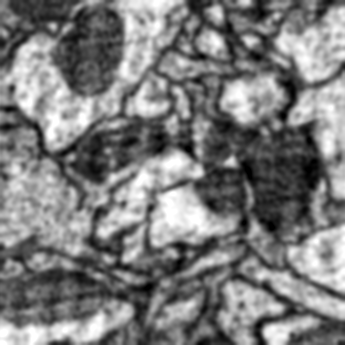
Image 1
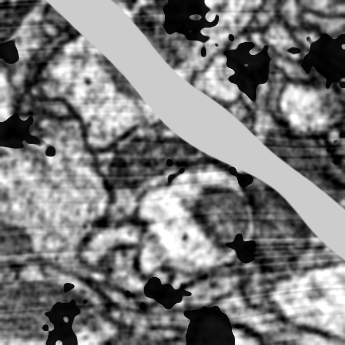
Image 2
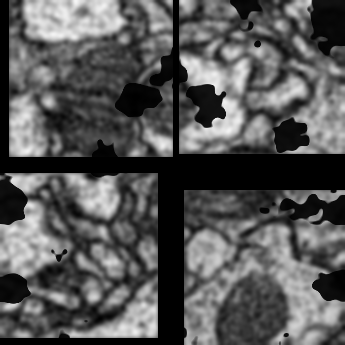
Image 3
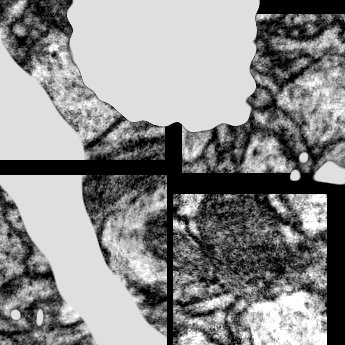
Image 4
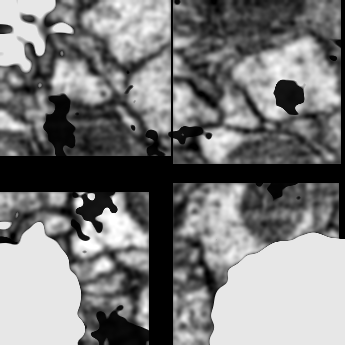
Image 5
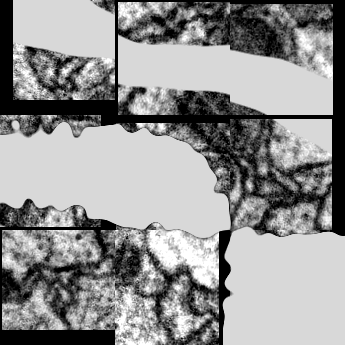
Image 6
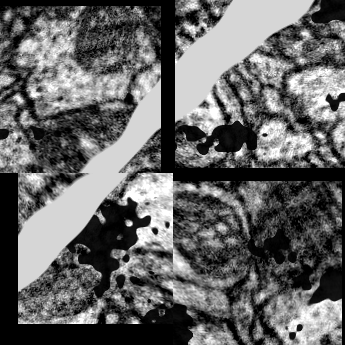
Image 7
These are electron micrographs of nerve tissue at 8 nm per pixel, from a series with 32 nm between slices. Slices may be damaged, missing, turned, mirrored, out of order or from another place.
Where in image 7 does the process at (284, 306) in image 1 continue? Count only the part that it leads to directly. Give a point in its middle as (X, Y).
(212, 344)

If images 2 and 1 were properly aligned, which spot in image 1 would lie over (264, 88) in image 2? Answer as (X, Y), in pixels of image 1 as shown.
(200, 96)

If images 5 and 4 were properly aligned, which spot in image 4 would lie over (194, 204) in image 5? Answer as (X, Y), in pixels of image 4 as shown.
(37, 54)

